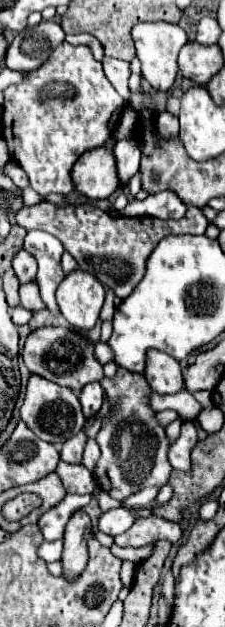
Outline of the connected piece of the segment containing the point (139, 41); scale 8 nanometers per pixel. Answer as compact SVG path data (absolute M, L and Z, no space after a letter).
M145 22L135 26L133 40L137 48L137 58L141 60L141 74L143 78L161 92L167 92L177 76L177 54L187 44L187 34L179 24L169 22Z

